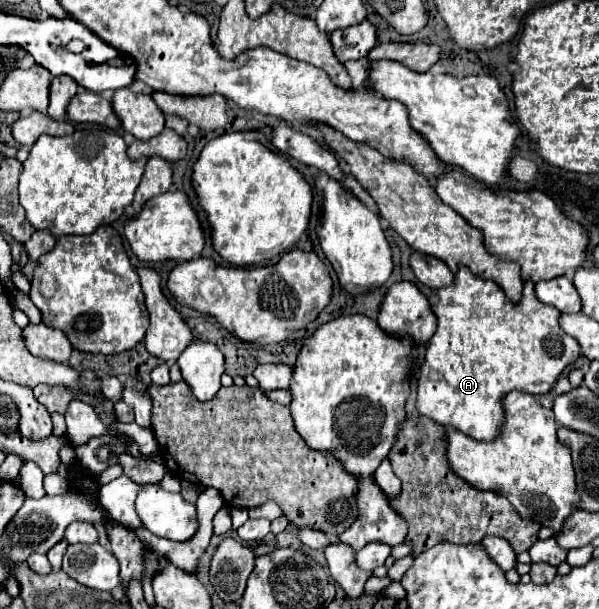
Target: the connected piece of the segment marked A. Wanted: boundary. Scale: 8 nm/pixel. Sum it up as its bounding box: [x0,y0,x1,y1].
[415,267,581,441]

